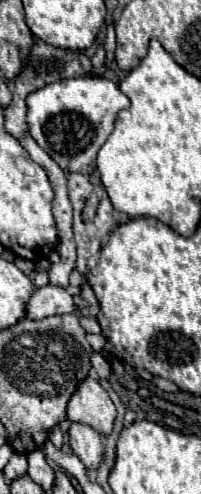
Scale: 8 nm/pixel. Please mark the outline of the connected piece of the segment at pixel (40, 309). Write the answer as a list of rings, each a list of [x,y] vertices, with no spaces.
[[[46,285],[42,289],[36,289],[32,299],[28,301],[26,319],[44,319],[48,315],[74,313],[74,311],[76,311],[76,305],[72,295],[66,291],[66,287]]]

